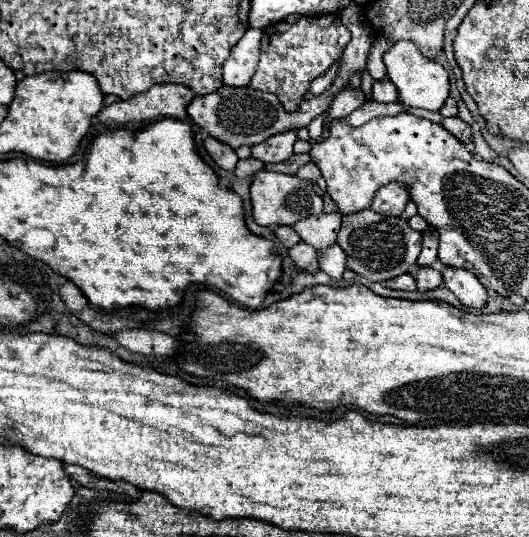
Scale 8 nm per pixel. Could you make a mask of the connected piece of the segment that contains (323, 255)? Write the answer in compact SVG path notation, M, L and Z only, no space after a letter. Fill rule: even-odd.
M333 244L331 248L325 248L325 250L319 250L317 252L319 256L319 270L329 274L333 280L341 280L343 272L345 272L345 262L347 262L347 256L345 252Z

